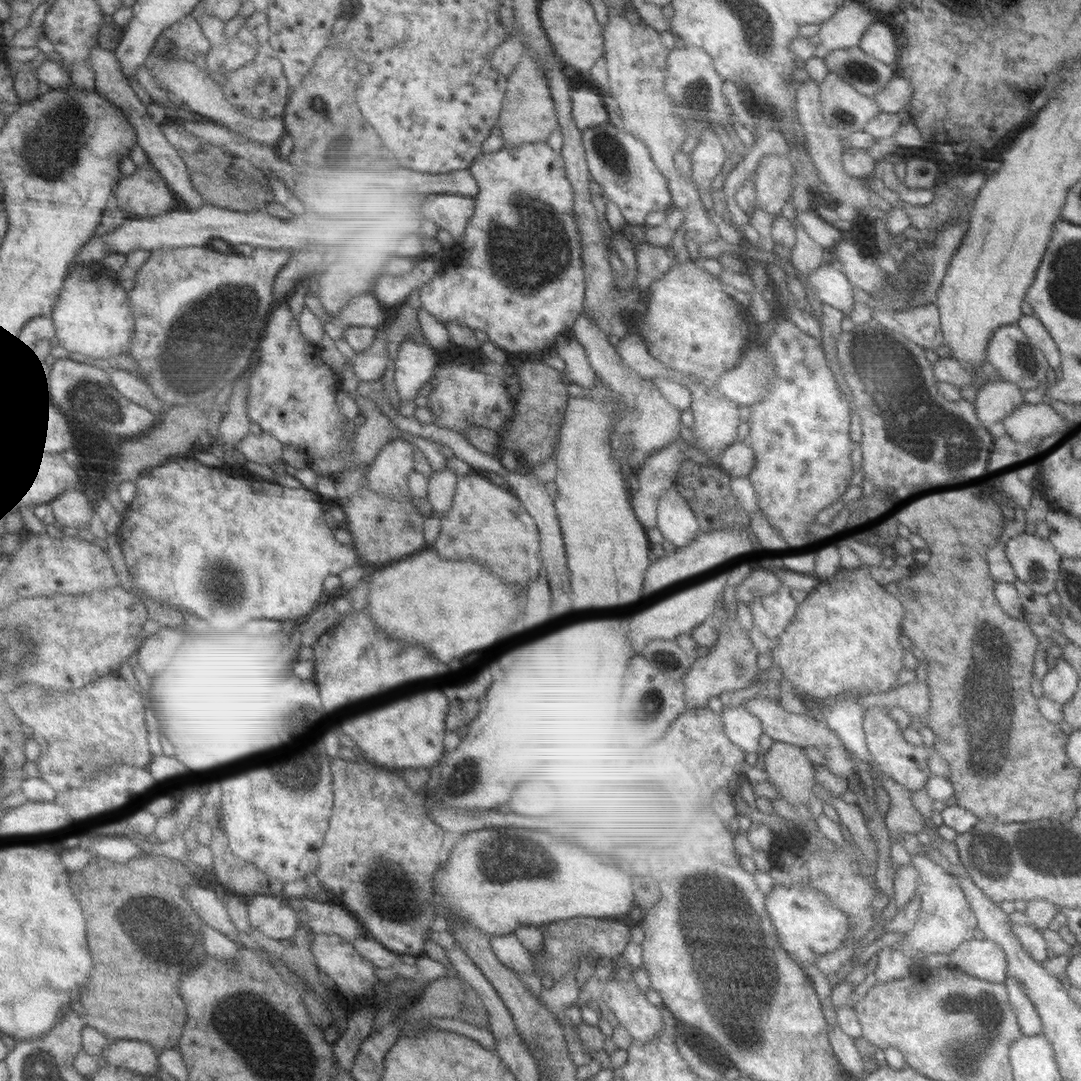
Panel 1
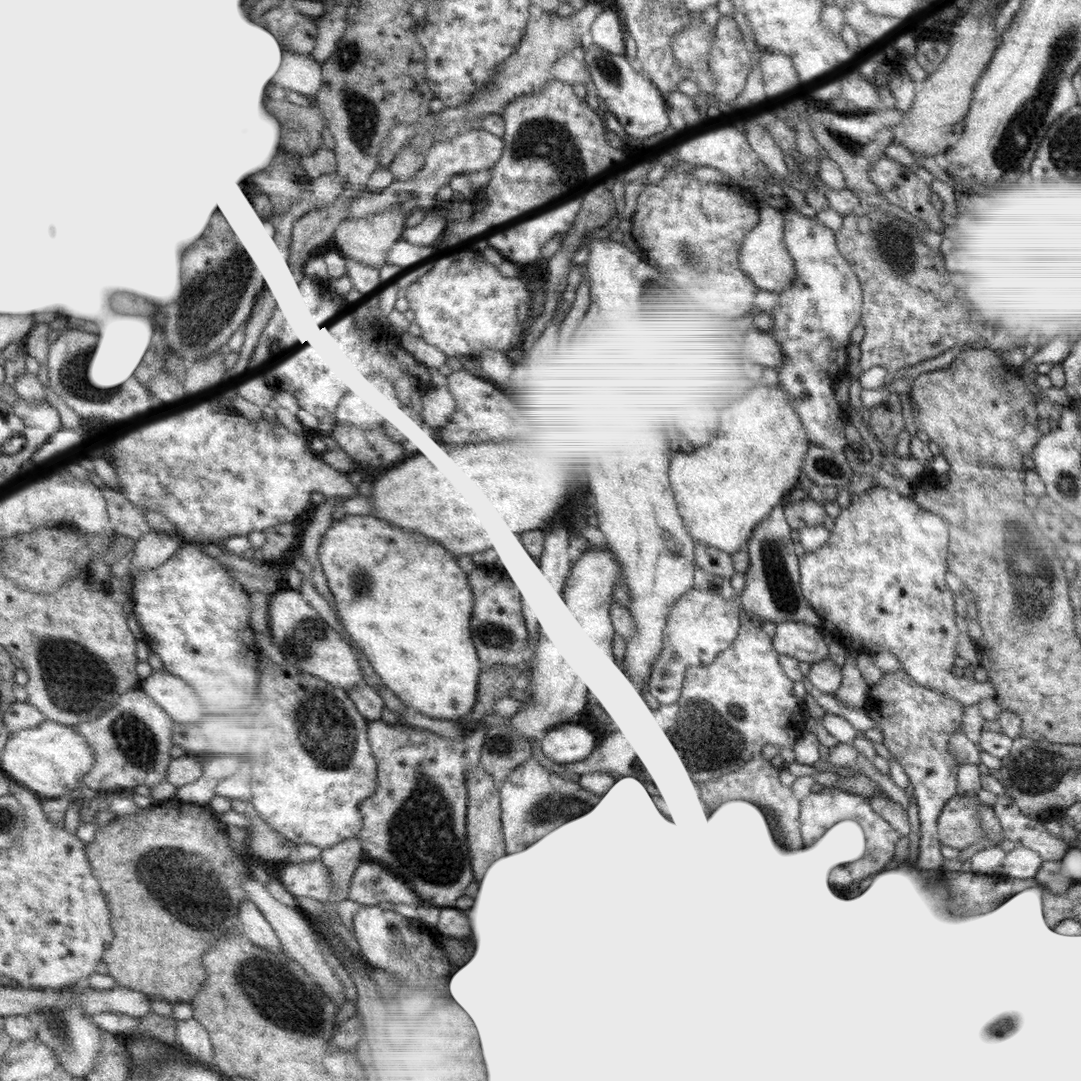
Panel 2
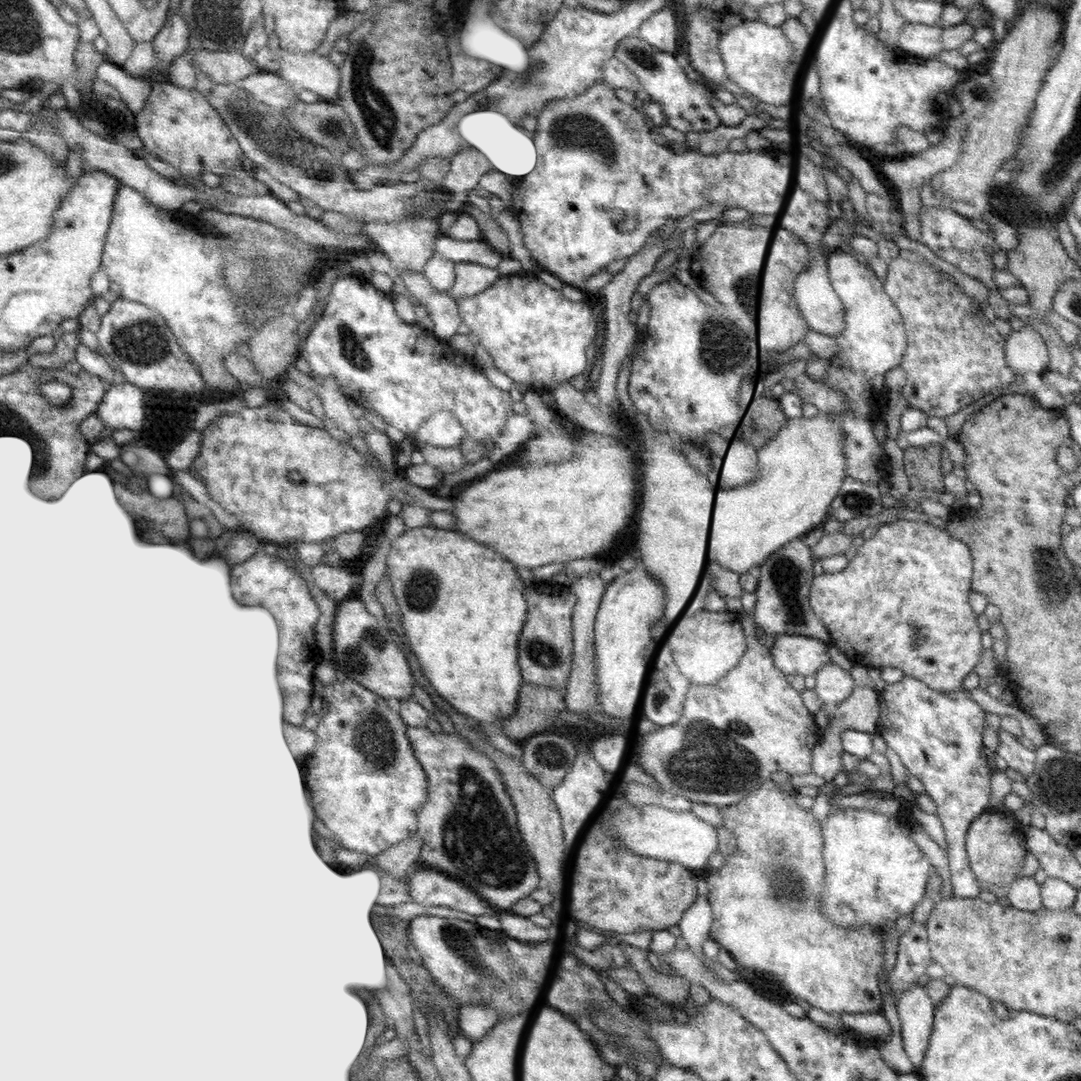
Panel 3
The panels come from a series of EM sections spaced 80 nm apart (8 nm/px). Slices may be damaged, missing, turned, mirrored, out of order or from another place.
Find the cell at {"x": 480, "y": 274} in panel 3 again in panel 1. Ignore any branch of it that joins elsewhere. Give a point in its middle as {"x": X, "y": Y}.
{"x": 416, "y": 361}

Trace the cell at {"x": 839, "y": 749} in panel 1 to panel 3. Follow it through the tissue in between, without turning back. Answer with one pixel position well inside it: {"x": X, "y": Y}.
{"x": 796, "y": 657}

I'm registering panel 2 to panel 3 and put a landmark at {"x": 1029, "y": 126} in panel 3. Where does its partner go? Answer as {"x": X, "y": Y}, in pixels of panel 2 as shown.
{"x": 990, "y": 86}

